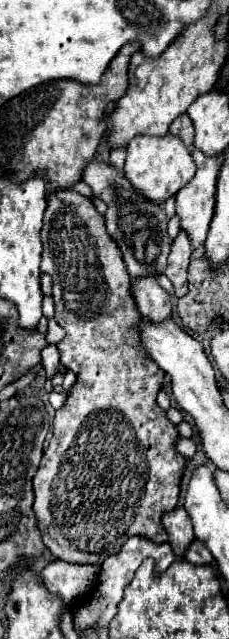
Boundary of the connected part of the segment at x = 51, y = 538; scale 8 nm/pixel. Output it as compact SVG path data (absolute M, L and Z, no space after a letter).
M56 191L48 197L42 243L44 253L40 269L54 281L54 319L66 331L66 337L58 343L60 361L76 373L76 383L64 407L56 411L52 423L54 441L50 441L44 451L40 469L34 477L34 513L42 543L54 557L78 565L102 565L108 555L118 553L134 535L142 535L152 543L168 541L160 519L178 505L180 481L188 461L176 453L176 443L180 439L176 425L166 419L166 411L156 403L166 373L140 349L140 339L136 335L140 313L130 293L130 277L122 253L108 237L104 217L94 209L92 201L80 193Z

